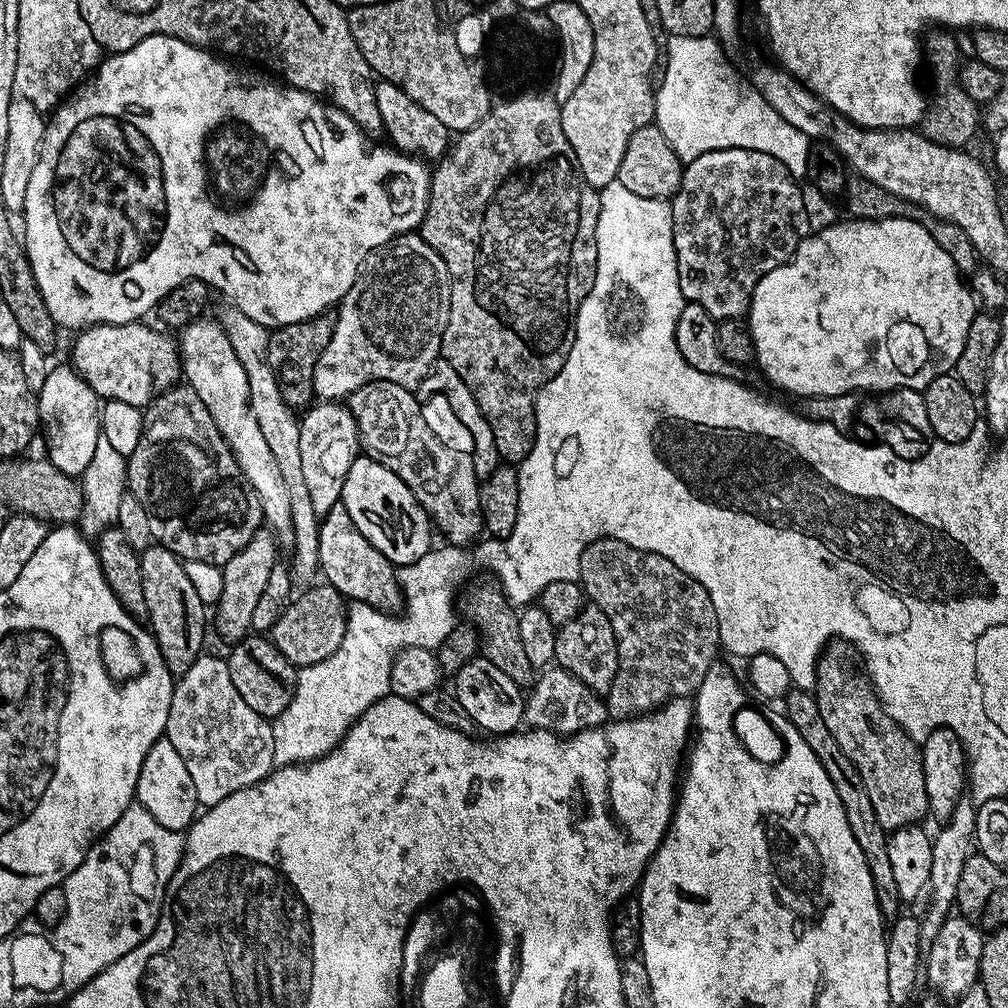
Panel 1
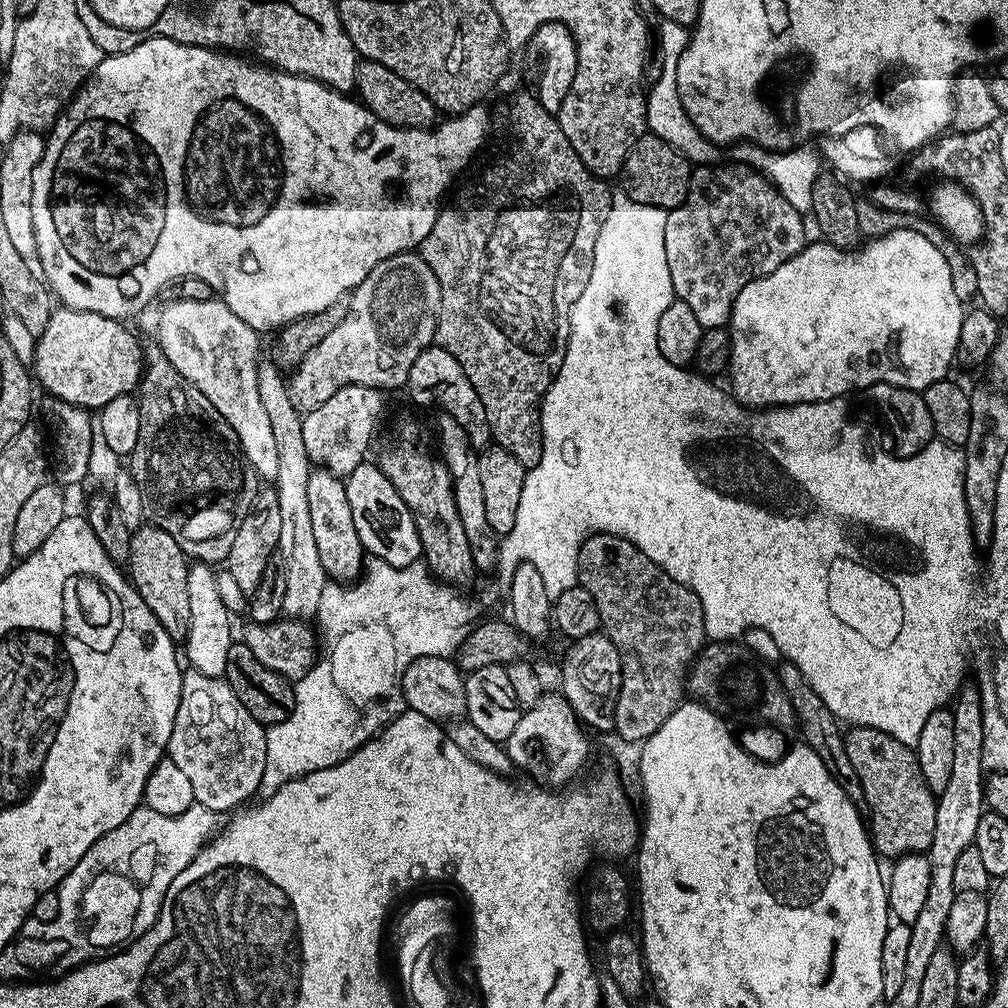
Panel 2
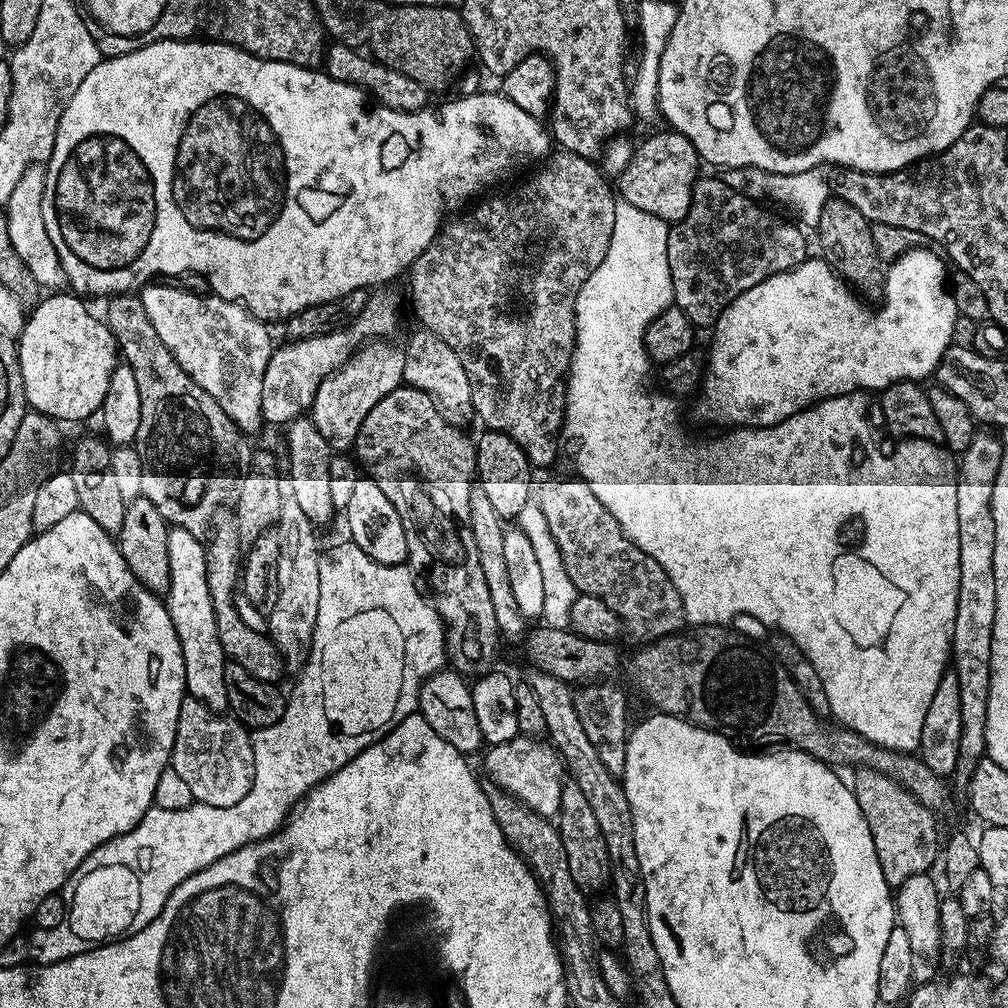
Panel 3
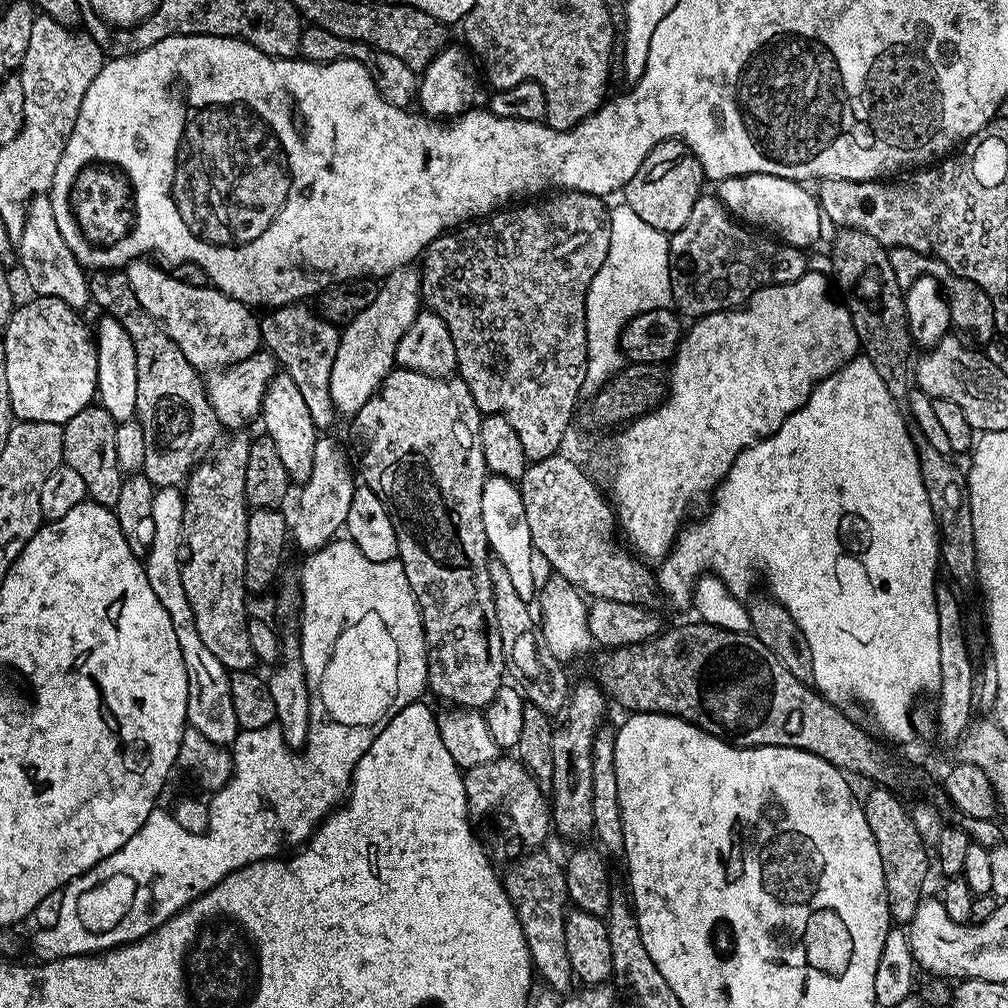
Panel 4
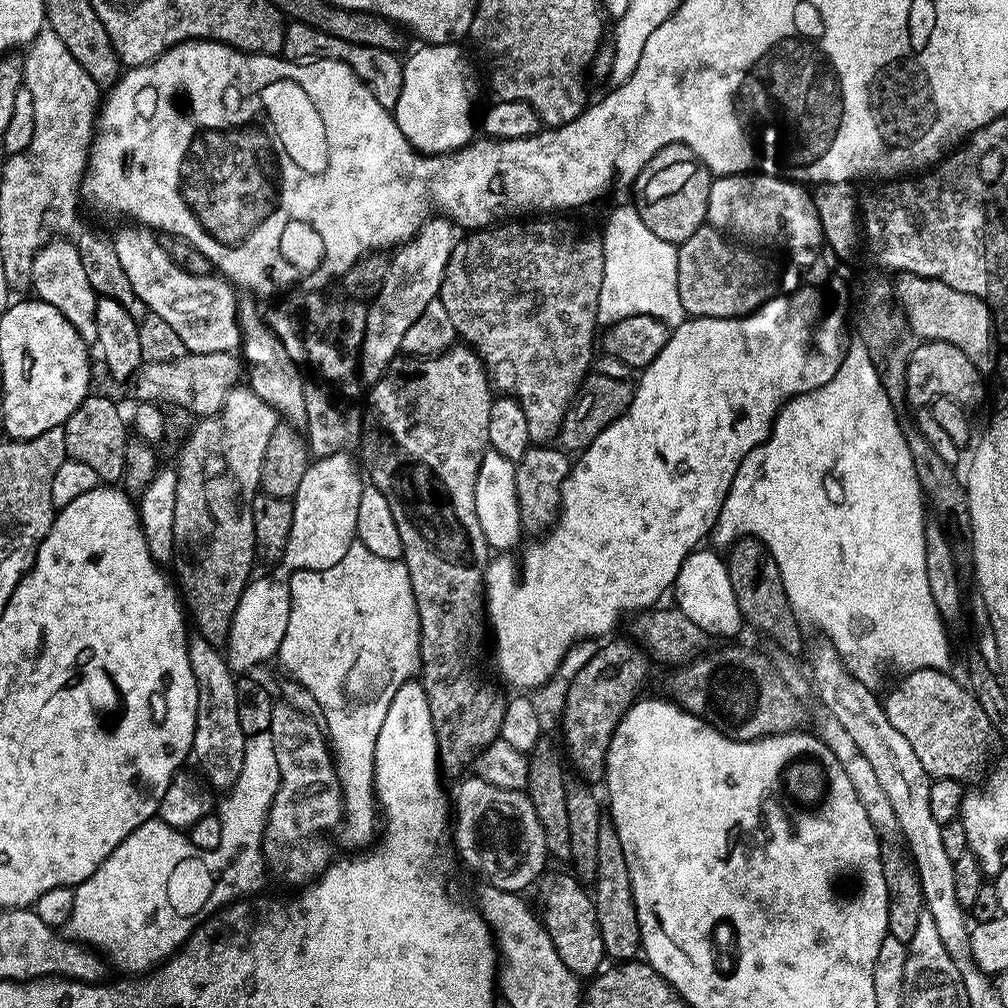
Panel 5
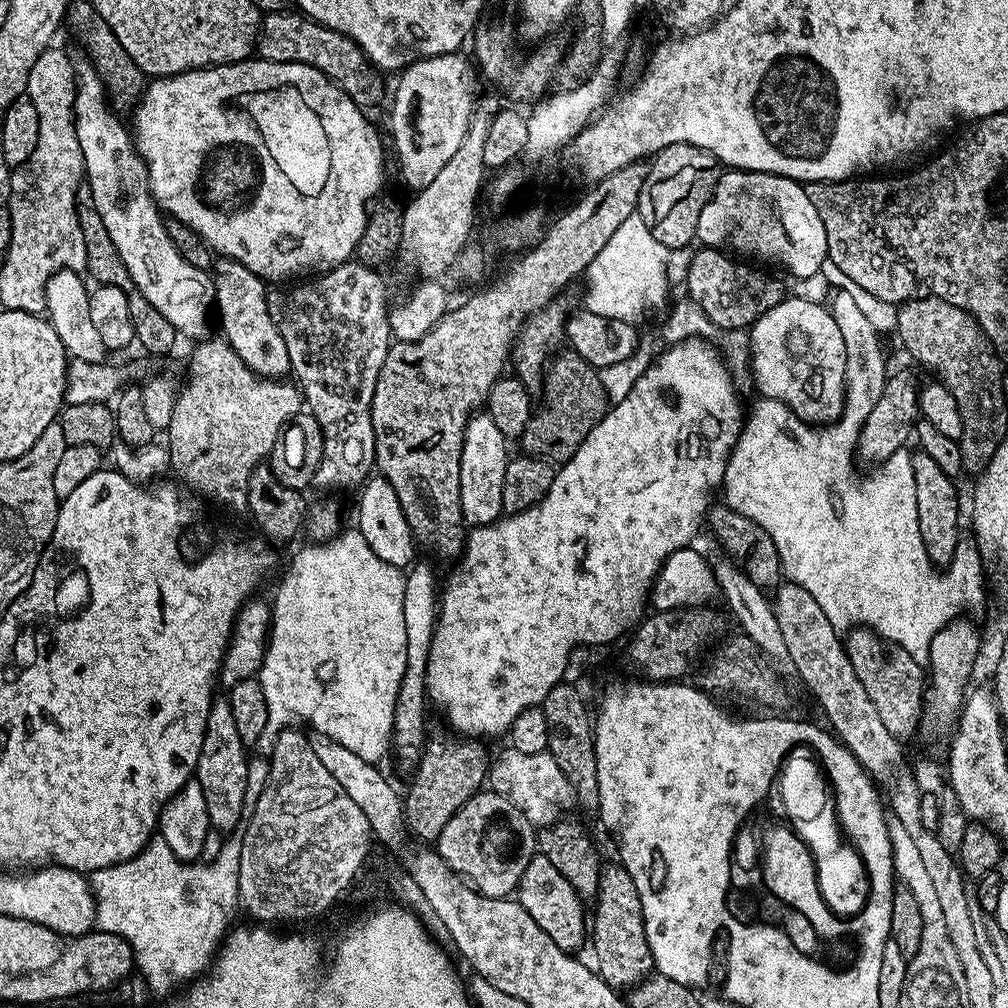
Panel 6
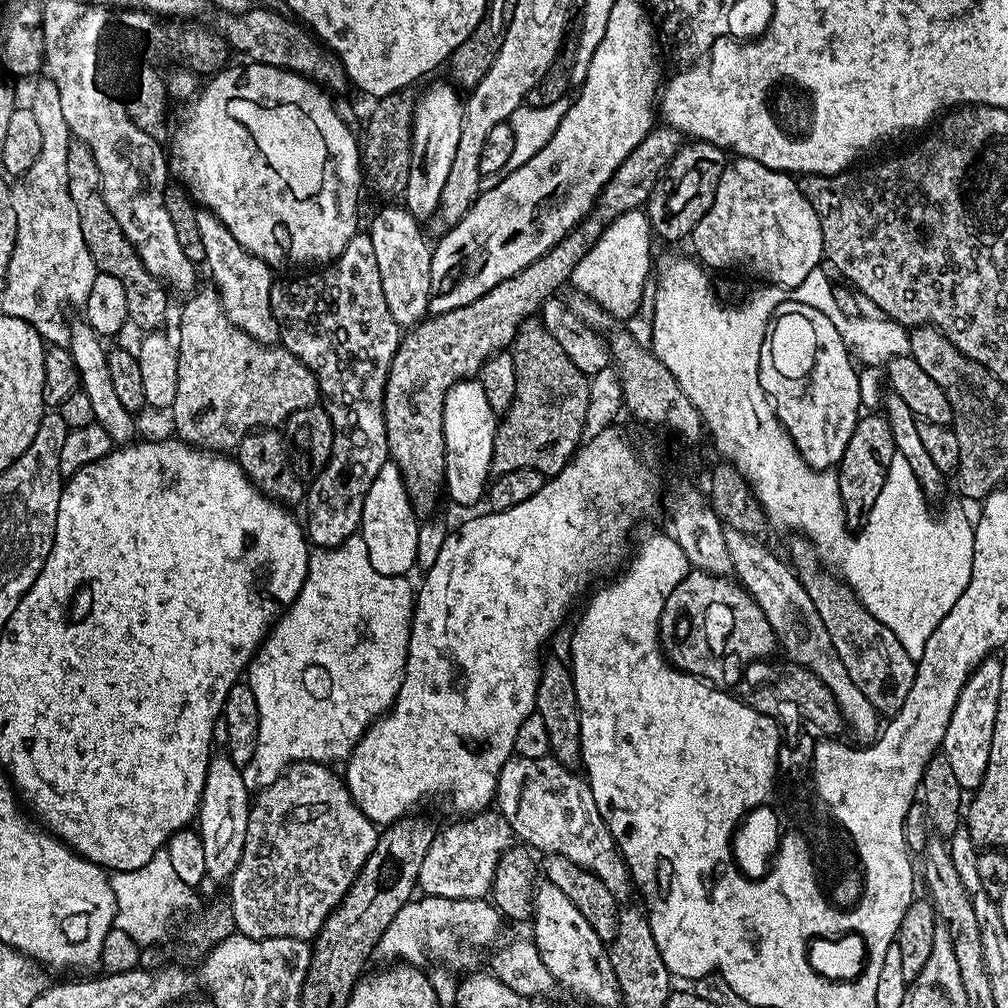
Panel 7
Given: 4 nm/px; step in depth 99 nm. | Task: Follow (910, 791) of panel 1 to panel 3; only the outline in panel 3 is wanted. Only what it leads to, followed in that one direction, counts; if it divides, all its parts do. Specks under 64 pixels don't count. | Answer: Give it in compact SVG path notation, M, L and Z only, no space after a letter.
M862 768L855 776L856 801L866 818L866 826L870 826L870 838L874 838L878 866L889 889L898 889L902 882L906 882L906 878L914 878L914 874L928 872L935 860L937 863L942 852L942 835L940 836L939 830L936 829L938 816L886 774Z

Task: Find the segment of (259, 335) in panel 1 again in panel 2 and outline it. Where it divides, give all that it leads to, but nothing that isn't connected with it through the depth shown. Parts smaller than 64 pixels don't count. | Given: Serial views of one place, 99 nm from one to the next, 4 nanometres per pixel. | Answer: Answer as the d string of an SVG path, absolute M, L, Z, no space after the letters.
M264 363L258 367L258 394L270 418L270 427L274 430L274 443L278 446L278 474L274 487L278 498L278 510L282 510L278 560L283 564L286 574L286 595L282 601L283 615L304 622L315 617L318 602L322 602L322 590L326 583L322 558L318 558L318 546L314 543L314 529L310 522L310 501L306 498L306 482L314 468L306 454L306 442L302 442L302 413L290 402L285 377L275 364Z

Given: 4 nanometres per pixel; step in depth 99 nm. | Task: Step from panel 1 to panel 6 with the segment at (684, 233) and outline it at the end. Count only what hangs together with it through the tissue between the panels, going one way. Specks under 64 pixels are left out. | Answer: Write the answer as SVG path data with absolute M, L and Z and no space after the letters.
M700 246L695 249L686 279L687 299L700 307L702 314L706 314L706 318L712 323L713 329L751 329L755 320L762 318L762 314L786 299L786 284L784 288L782 281L751 266L756 267L733 258L727 251L719 248Z

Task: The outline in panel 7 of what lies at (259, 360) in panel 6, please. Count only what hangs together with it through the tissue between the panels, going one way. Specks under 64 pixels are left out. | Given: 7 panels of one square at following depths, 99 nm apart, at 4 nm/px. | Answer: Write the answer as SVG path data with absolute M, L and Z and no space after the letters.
M207 210L196 212L198 231L202 234L202 246L206 246L204 264L212 271L211 283L220 293L220 304L224 313L246 334L250 334L259 344L275 345L280 338L278 322L270 306L270 290L274 283L273 269L268 263L246 250L230 230L216 215Z

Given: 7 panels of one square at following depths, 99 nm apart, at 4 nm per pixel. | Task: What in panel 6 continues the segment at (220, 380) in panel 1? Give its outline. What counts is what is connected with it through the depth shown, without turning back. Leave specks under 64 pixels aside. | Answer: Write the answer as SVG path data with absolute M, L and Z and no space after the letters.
M81 58L75 61L76 70L76 129L78 130L78 146L82 146L84 155L84 174L86 187L92 195L92 204L98 210L106 230L110 230L110 239L118 246L118 254L122 262L126 262L126 270L130 270L130 278L134 278L134 286L160 314L174 326L181 337L196 336L204 338L208 332L208 311L211 313L216 299L216 285L213 277L205 269L190 266L182 254L178 254L178 246L168 233L165 217L156 206L152 192L148 188L148 168L136 151L133 133L129 125L124 124L119 115L112 110L106 99L104 84L92 67L92 61Z

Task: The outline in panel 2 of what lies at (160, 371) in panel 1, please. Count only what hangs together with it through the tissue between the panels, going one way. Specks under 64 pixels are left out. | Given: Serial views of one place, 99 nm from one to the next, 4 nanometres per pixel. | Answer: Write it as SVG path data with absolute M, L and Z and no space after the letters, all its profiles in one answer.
M57 307L53 311L50 322L46 322L46 330L37 339L34 376L46 391L53 397L67 400L69 404L77 404L85 410L99 410L114 398L126 396L137 391L140 377L144 374L145 349L140 349L136 336L119 320L111 320L108 316L94 314L86 310Z

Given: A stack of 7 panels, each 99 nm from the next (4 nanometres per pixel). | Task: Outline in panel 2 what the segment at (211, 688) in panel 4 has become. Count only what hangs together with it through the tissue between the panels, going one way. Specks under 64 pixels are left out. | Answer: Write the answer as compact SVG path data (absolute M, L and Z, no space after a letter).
M196 562L189 567L186 591L190 594L190 626L188 639L183 641L182 652L190 663L190 668L204 675L223 677L226 670L226 654L230 654L230 646L234 643L232 636L233 617L222 604L218 594L216 574L209 565Z

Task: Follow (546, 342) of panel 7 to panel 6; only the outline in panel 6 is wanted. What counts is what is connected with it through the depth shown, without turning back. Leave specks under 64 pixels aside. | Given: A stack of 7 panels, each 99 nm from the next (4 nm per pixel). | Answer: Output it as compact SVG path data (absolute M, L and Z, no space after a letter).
M561 351L546 369L544 405L541 408L539 405L538 411L530 418L526 430L518 437L518 444L524 447L521 449L527 455L543 456L545 460L553 462L569 460L578 450L578 446L582 446L586 434L590 434L590 430L598 426L598 422L610 407L609 398L600 381L599 371L584 361L577 352L564 351Z

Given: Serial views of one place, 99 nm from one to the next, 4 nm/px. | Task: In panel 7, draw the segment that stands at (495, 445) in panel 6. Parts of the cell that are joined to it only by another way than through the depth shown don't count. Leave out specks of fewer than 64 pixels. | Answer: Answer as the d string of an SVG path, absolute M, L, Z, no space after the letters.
M479 379L460 380L444 399L444 488L446 496L456 504L476 504L483 501L490 484L492 450L498 413L486 402L486 390Z

